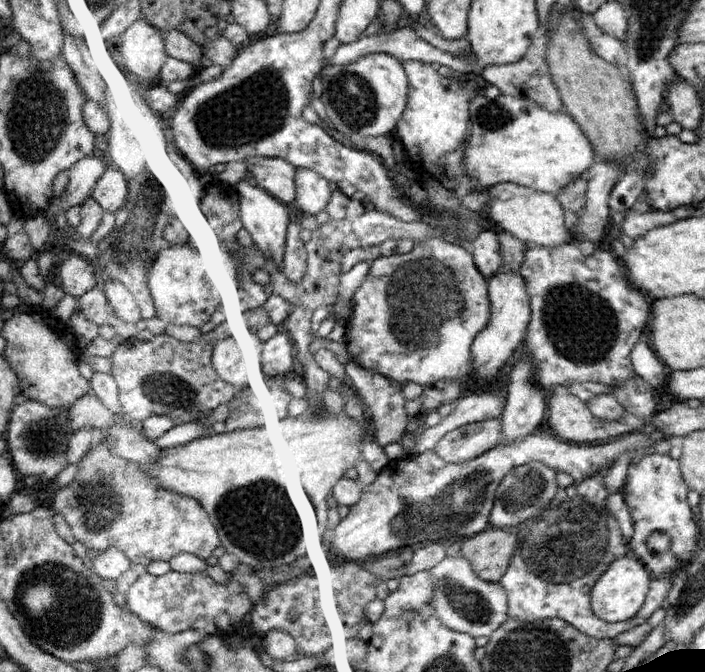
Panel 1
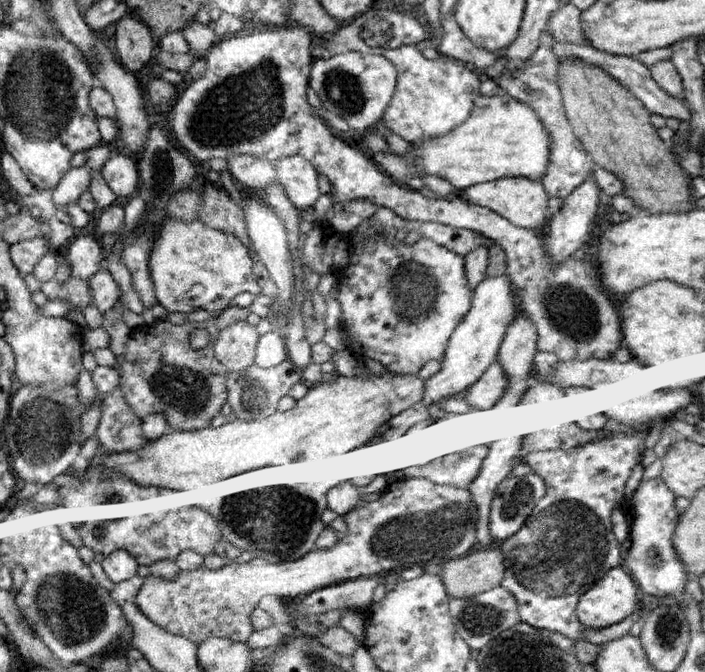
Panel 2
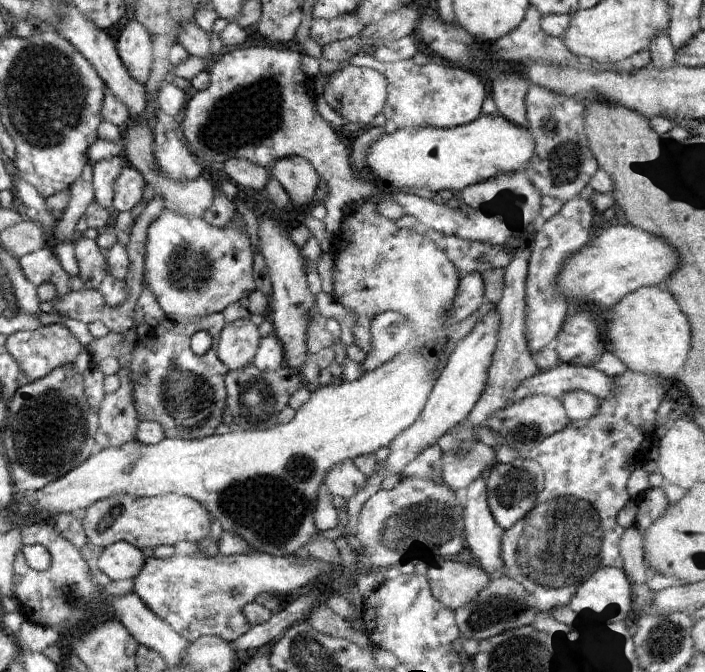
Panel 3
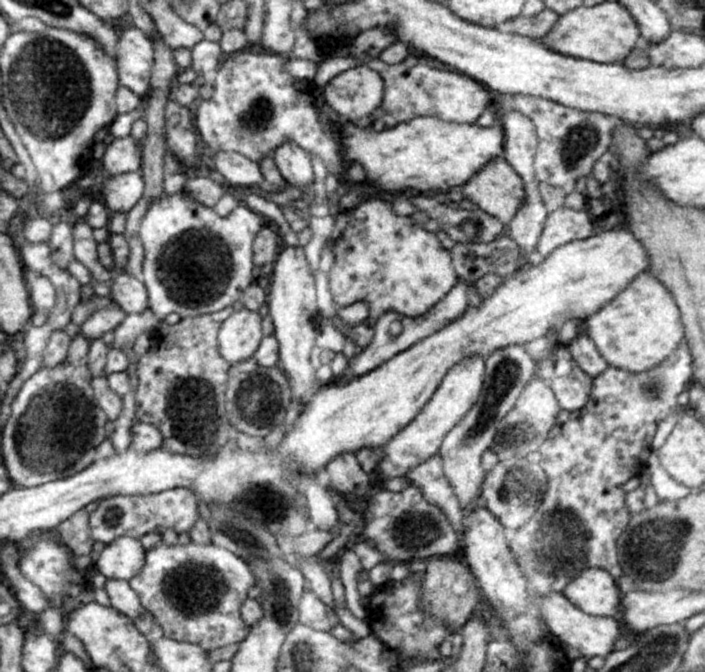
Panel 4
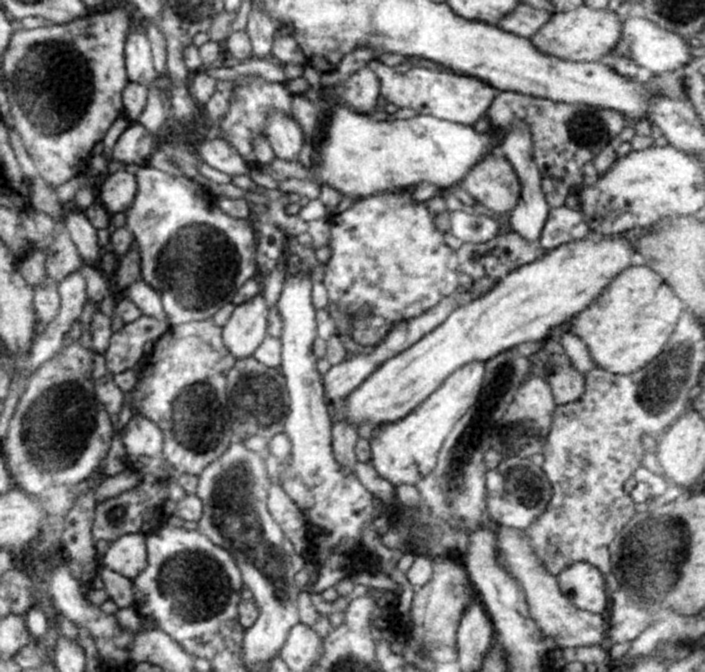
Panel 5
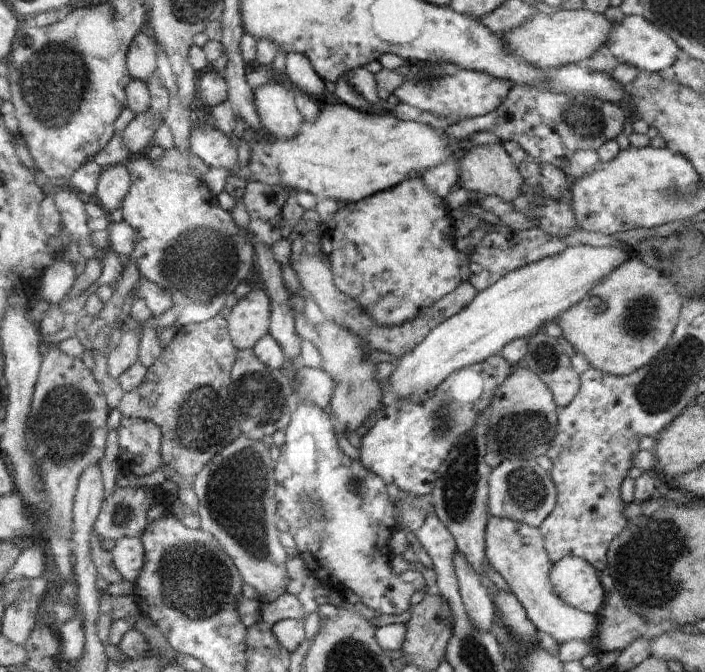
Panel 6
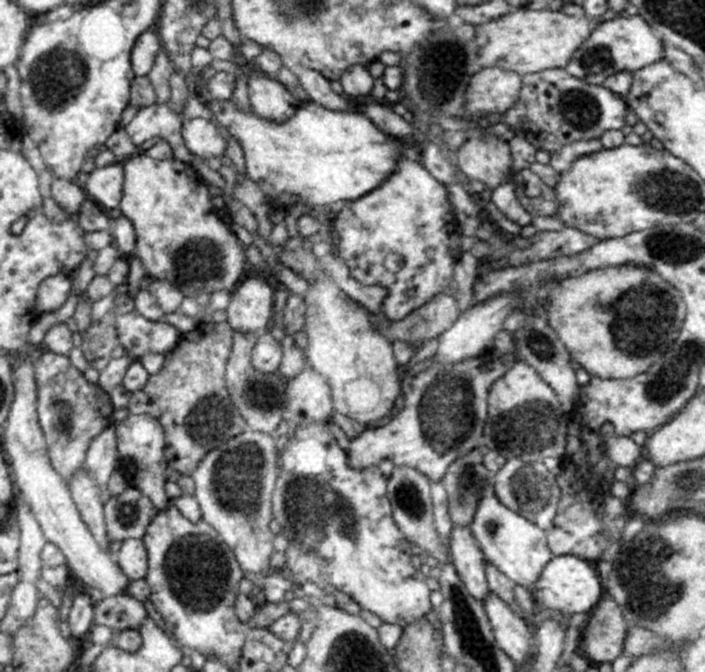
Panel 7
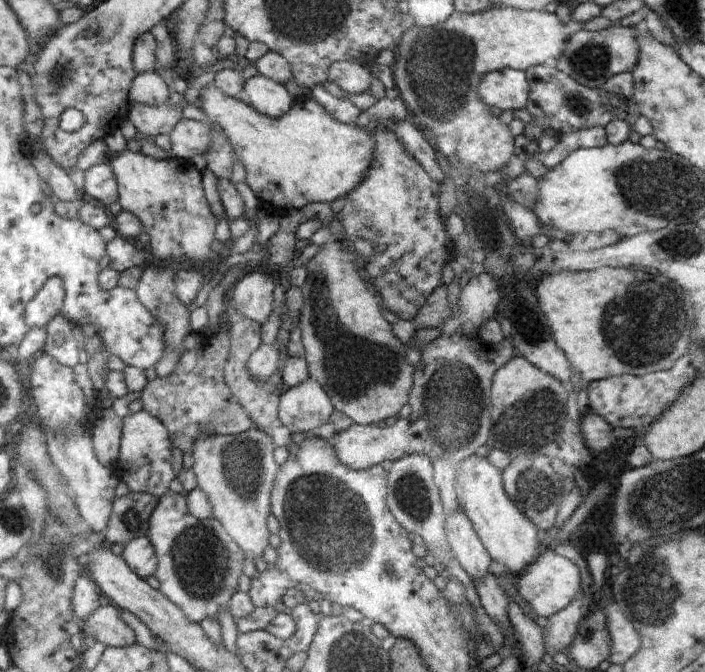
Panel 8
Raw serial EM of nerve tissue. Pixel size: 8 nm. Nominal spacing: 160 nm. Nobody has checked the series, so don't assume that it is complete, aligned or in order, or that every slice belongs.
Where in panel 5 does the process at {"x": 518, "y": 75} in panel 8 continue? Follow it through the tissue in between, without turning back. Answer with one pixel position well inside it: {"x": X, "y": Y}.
{"x": 463, "y": 99}

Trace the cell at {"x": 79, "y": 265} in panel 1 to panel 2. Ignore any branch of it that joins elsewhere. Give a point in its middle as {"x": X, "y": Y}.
{"x": 84, "y": 256}

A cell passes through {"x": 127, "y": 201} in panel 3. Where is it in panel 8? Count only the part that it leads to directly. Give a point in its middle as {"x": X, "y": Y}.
{"x": 100, "y": 182}

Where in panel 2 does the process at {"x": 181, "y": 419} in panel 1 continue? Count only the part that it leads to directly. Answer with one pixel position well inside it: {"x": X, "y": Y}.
{"x": 161, "y": 373}

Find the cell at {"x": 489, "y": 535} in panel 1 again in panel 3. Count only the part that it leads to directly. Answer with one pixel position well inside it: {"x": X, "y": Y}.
{"x": 455, "y": 584}

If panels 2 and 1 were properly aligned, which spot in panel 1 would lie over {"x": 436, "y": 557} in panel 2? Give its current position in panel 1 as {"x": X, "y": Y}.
{"x": 441, "y": 546}

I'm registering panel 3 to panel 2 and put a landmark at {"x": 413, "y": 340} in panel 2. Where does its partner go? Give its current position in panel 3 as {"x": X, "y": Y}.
{"x": 416, "y": 351}

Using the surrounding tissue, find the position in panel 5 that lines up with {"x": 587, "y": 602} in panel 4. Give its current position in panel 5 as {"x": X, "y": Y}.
{"x": 587, "y": 602}

